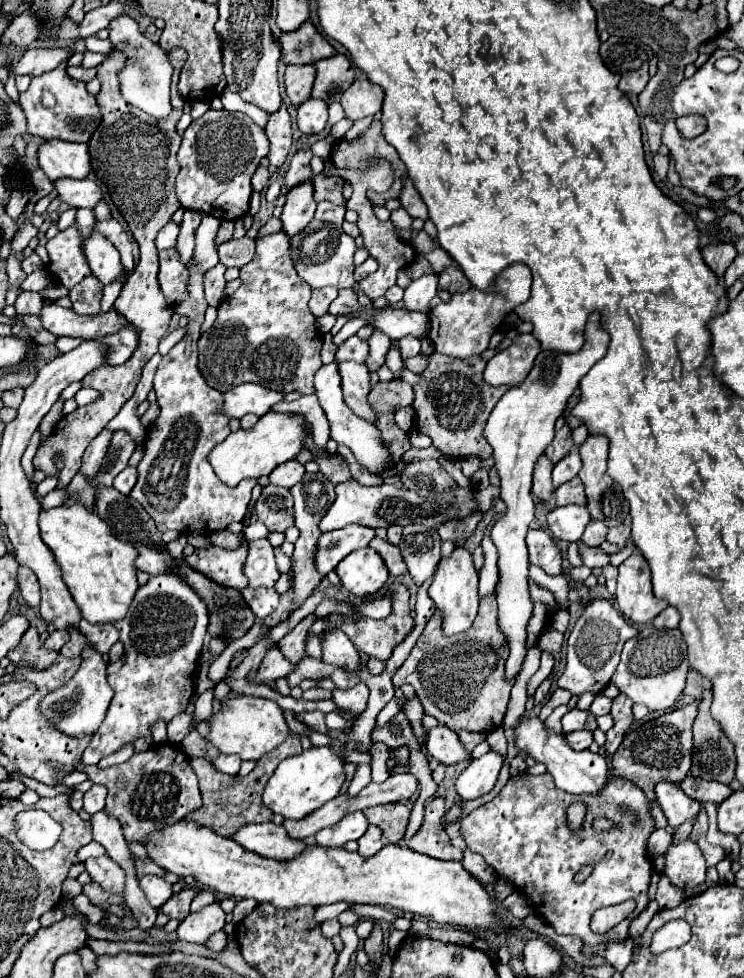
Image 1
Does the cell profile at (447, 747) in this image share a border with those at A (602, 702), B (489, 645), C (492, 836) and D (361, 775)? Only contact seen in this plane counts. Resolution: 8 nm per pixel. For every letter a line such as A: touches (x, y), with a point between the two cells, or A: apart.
A: apart
B: touches (450, 728)
C: apart
D: apart

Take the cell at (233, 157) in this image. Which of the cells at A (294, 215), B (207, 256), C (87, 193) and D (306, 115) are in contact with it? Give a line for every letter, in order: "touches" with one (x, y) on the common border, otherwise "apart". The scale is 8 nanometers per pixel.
A: apart
B: touches (213, 216)
C: apart
D: apart

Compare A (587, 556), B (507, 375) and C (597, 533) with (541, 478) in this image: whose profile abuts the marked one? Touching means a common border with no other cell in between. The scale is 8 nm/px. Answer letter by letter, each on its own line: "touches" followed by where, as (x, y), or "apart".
A: apart
B: apart
C: apart

